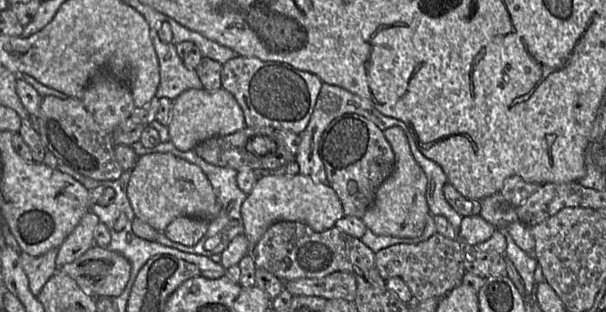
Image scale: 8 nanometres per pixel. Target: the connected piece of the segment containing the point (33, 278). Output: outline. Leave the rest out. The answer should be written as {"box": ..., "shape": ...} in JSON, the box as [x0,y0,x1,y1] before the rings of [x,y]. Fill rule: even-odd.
{"box":[20,248,58,296],"shape":[[[53,248],[40,256],[20,252],[21,265],[28,277],[31,292],[38,296],[45,283],[56,273],[58,248]]]}

